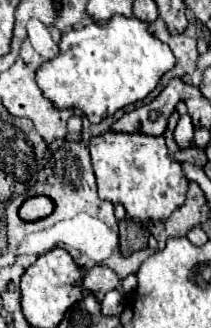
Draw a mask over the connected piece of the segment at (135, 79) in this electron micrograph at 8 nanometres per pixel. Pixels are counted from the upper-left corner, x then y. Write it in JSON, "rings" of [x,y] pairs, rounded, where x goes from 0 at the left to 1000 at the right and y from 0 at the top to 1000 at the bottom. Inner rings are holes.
{"rings":[[[540,49],[502,79],[436,67],[379,91],[313,98],[284,122],[284,165],[256,183],[209,189],[171,226],[190,274],[227,305],[246,305],[265,329],[379,329],[445,378],[502,354],[531,354],[588,323],[682,305],[749,262],[758,238],[834,201],[834,171],[815,165],[806,140],[758,128],[701,79],[701,67],[664,67],[635,49]]]}

